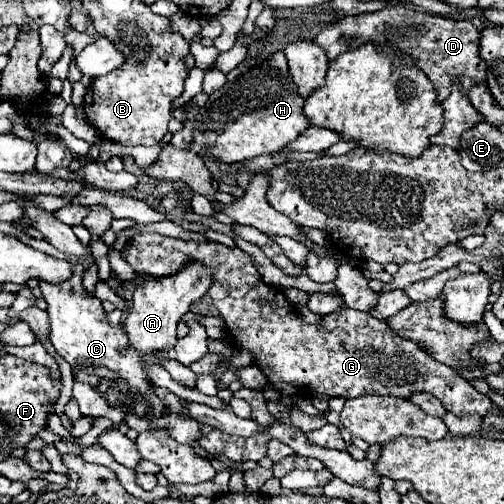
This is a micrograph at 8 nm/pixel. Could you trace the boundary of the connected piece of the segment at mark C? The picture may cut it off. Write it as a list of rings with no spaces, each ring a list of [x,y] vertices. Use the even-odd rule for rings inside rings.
[[[73,265],[73,279],[67,279],[63,283],[39,283],[39,289],[47,301],[47,313],[51,319],[51,343],[55,347],[55,351],[71,365],[73,369],[73,377],[75,377],[75,385],[73,385],[73,399],[79,405],[81,415],[93,415],[93,417],[107,417],[113,423],[119,423],[121,419],[127,419],[127,425],[135,431],[147,431],[147,429],[157,429],[157,427],[167,427],[173,435],[173,439],[177,439],[179,443],[191,443],[193,439],[199,437],[199,423],[193,419],[185,419],[179,417],[175,413],[169,413],[161,399],[153,395],[151,391],[151,383],[147,379],[147,375],[143,373],[143,361],[145,357],[139,355],[137,351],[127,347],[127,339],[125,333],[121,329],[121,325],[117,329],[113,329],[107,321],[107,313],[101,307],[101,301],[93,295],[89,295],[83,289],[83,269],[81,265]],[[121,349],[127,349],[127,355],[121,355]]]

